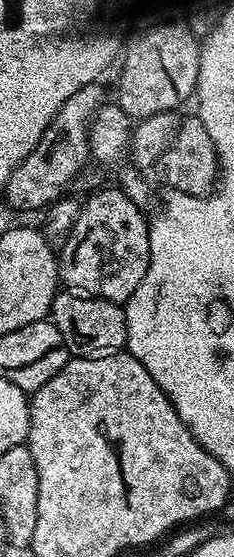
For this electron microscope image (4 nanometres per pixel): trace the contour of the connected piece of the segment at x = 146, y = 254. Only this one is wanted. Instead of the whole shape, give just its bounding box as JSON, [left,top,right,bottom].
[58,186,150,304]

